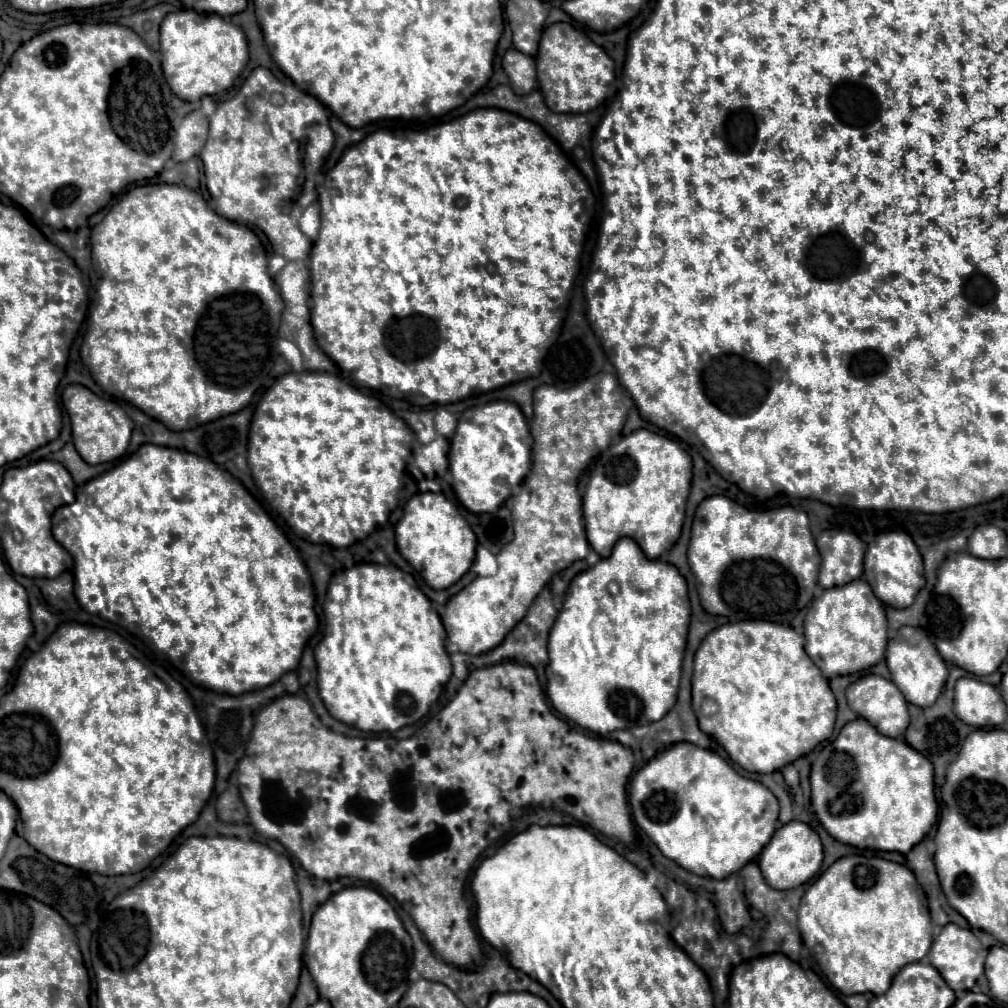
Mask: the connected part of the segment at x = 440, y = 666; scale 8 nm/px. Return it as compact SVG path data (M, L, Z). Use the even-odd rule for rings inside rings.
M358 563L336 573L328 587L325 618L325 636L315 648L315 660L319 696L333 718L363 732L395 732L429 712L451 676L451 660L443 646L441 618L411 574L394 565L376 563ZM349 596L359 596L359 602L349 606Z

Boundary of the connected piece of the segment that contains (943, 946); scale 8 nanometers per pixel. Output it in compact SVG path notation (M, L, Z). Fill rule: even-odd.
M947 924L943 926L941 934L935 938L931 950L929 950L929 960L931 964L941 972L943 980L953 988L955 992L965 992L971 990L977 982L977 978L983 974L983 960L985 952L981 942L975 938L975 934L967 928L961 928L957 924Z

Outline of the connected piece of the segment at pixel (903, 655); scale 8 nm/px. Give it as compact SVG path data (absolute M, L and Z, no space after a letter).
M915 626L899 628L895 638L889 640L885 660L887 660L887 668L891 672L893 684L897 684L897 688L901 688L901 694L905 696L905 700L909 704L915 704L921 708L929 708L929 704L935 704L935 700L939 698L939 694L945 686L945 680L947 680L947 666L943 662L943 658L939 656L937 648L933 648L933 642L929 640L929 636L923 628L915 628Z

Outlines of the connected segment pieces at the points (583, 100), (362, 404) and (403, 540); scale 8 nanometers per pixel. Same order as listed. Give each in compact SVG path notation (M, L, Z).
M557 22L557 24L547 26L543 36L541 36L541 44L539 44L539 52L537 52L535 60L537 60L537 80L539 80L541 92L545 96L547 106L553 112L575 112L575 114L577 112L589 112L609 98L611 84L615 82L613 60L605 54L605 50L601 46L591 42L583 32L575 30L571 24Z
M289 372L289 374L283 374L273 384L273 388L269 388L269 392L262 397L257 410L255 410L255 416L251 420L251 430L249 430L247 460L249 468L251 468L251 476L253 476L255 484L259 486L259 490L263 492L265 502L273 510L277 510L283 516L283 520L297 534L301 534L305 540L315 542L315 544L329 544L333 548L347 548L347 546L355 544L357 540L367 538L371 534L371 530L375 530L377 526L383 526L387 522L391 510L397 506L407 458L411 458L413 440L415 440L413 430L399 416L395 416L381 400L359 392L357 388L353 388L351 384L341 380L339 376L333 376L327 372Z
M418 492L407 502L405 516L395 526L395 540L401 556L421 572L435 590L449 588L471 568L477 546L471 526L459 514L455 503L443 493L433 492Z

